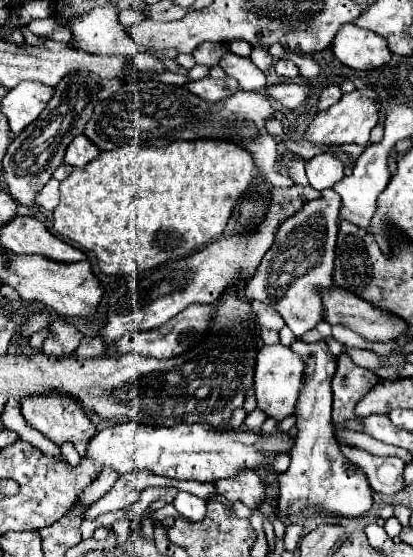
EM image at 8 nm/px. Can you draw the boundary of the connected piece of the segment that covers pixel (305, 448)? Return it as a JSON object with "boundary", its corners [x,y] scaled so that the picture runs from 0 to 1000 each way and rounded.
{"boundary":[[[714,610],[700,625],[738,650],[738,679],[714,740],[724,779],[705,808],[705,837],[690,851],[676,855],[676,930],[714,937],[724,916],[738,908],[772,908],[840,930],[874,926],[898,912],[903,883],[874,840],[840,840],[845,826],[826,815],[801,765],[801,682],[816,650],[797,636],[787,614],[738,618],[729,610]]]}

